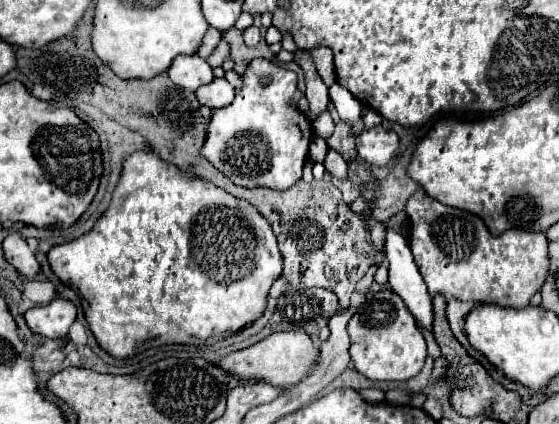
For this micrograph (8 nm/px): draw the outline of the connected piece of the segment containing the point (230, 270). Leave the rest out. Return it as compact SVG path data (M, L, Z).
M141 149L135 153L129 153L123 157L121 163L121 177L119 183L111 195L111 203L107 207L107 211L95 221L93 229L69 243L63 245L55 245L49 253L47 253L51 271L69 287L79 289L81 297L81 305L89 329L93 331L97 343L115 357L127 357L135 353L135 347L143 341L155 341L157 345L171 345L171 343L185 343L185 345L211 345L217 341L223 341L225 337L231 337L233 333L237 333L239 329L251 325L253 321L257 321L267 305L267 293L269 287L273 285L273 281L279 277L283 265L281 265L281 253L277 249L277 239L269 227L269 223L265 221L263 215L257 213L257 209L243 201L237 199L233 195L229 195L225 189L213 185L209 179L197 177L193 173L183 173L177 165L167 163L165 159L161 159L159 155L155 155L149 149Z

